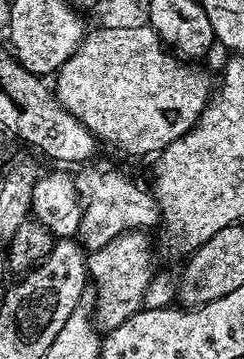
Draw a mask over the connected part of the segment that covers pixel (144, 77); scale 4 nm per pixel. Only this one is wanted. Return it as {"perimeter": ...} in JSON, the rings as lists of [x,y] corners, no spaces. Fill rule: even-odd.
{"perimeter":[[[149,24],[127,29],[98,26],[87,31],[80,46],[60,66],[52,80],[58,101],[94,136],[95,141],[111,144],[132,156],[150,156],[183,136],[200,118],[212,95],[210,76],[197,63],[179,58]]]}

